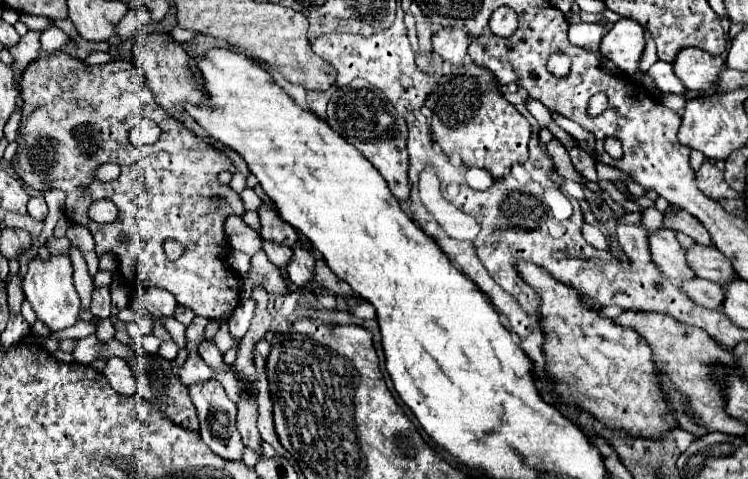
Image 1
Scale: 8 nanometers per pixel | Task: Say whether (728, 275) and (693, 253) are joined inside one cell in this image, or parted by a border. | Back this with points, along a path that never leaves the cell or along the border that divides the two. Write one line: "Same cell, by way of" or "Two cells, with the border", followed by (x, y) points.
Same cell, by way of (727, 271)

